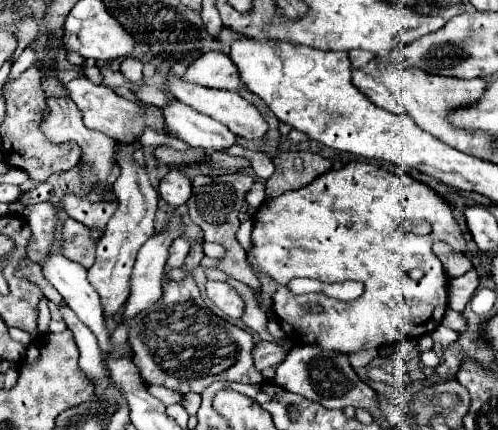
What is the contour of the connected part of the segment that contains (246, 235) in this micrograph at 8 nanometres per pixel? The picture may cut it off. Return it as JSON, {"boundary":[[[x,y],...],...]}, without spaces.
{"boundary":[[[248,219],[248,221],[242,221],[242,223],[240,223],[240,229],[238,229],[238,235],[236,235],[238,241],[240,241],[240,245],[242,245],[246,251],[250,249],[250,233],[252,233],[252,227],[254,227],[254,225],[252,225],[250,219]]]}

